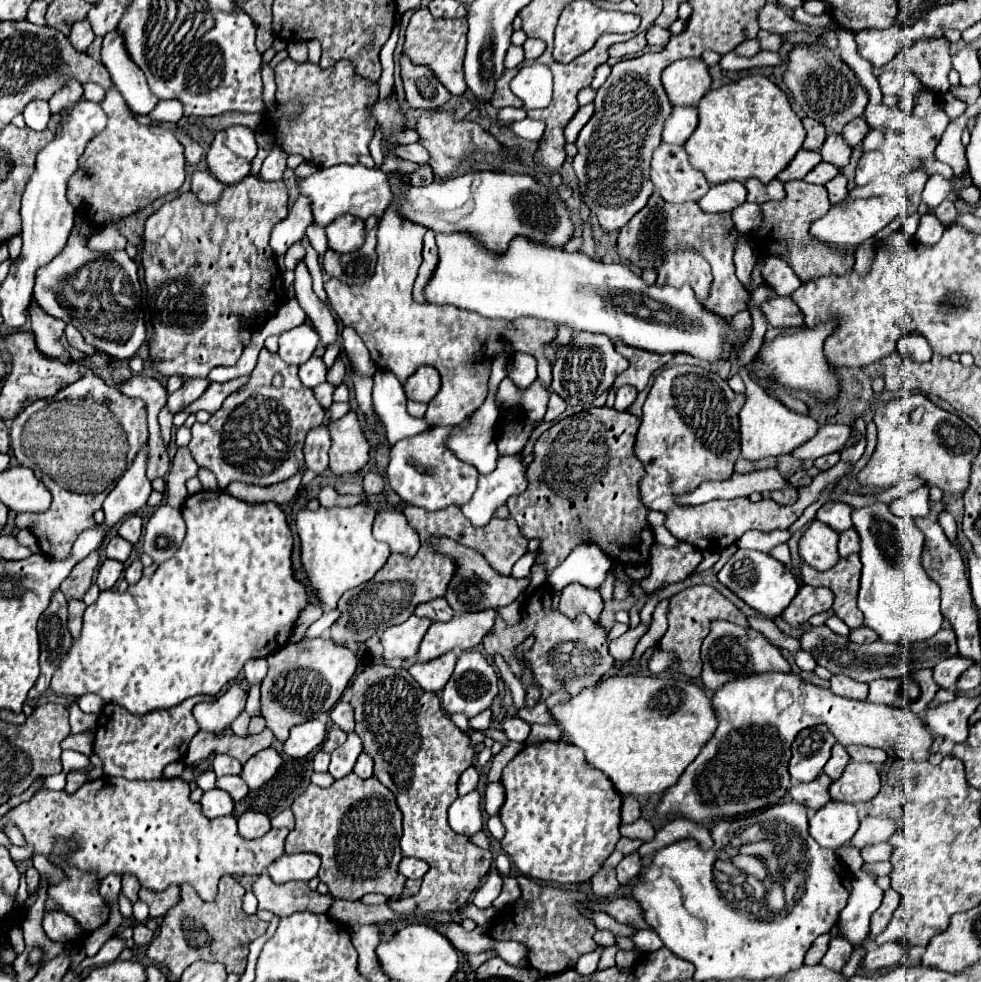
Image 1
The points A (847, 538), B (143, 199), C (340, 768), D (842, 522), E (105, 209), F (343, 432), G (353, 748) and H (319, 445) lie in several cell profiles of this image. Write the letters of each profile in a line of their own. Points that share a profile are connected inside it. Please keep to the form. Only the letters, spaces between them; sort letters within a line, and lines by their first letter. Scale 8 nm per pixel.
A
B E
C G
D
F
H

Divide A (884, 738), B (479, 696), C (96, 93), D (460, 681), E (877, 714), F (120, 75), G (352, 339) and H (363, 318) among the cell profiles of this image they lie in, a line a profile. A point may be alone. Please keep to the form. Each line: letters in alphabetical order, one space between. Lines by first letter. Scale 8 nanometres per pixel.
A E
B D
C
F
G
H

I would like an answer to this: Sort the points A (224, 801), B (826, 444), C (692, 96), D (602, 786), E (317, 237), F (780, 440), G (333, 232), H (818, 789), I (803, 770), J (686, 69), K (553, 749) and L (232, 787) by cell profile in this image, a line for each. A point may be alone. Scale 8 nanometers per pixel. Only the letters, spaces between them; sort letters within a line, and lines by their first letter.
A
B
C J
D K
E
F
G
H
I
L

